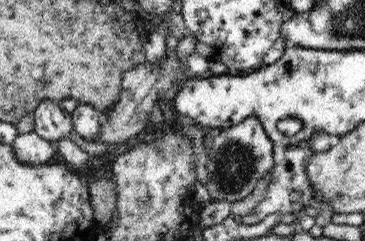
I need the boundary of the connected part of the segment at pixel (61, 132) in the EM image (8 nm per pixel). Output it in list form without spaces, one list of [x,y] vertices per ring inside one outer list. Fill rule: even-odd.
[[[44,99],[32,115],[35,120],[34,132],[51,144],[68,138],[73,129],[71,114],[60,106],[60,102]]]

